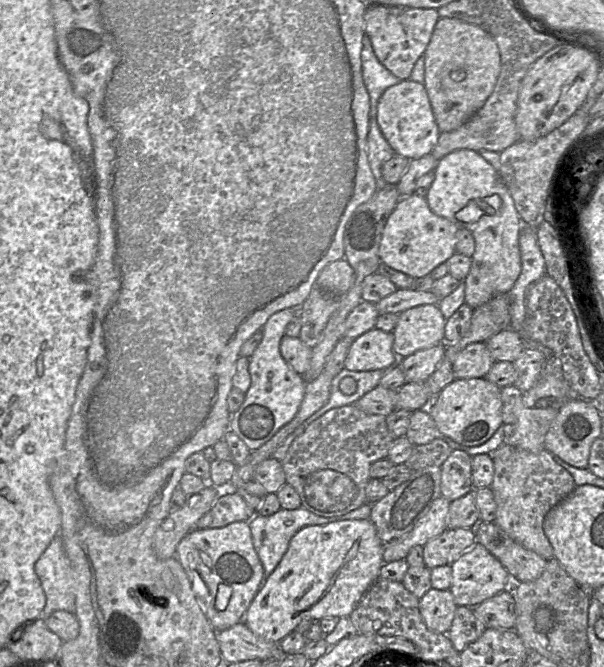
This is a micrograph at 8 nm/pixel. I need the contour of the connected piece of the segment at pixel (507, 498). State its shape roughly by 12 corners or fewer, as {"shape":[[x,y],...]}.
{"shape":[[545,449],[492,454],[494,523],[550,560],[544,520],[574,491]]}

